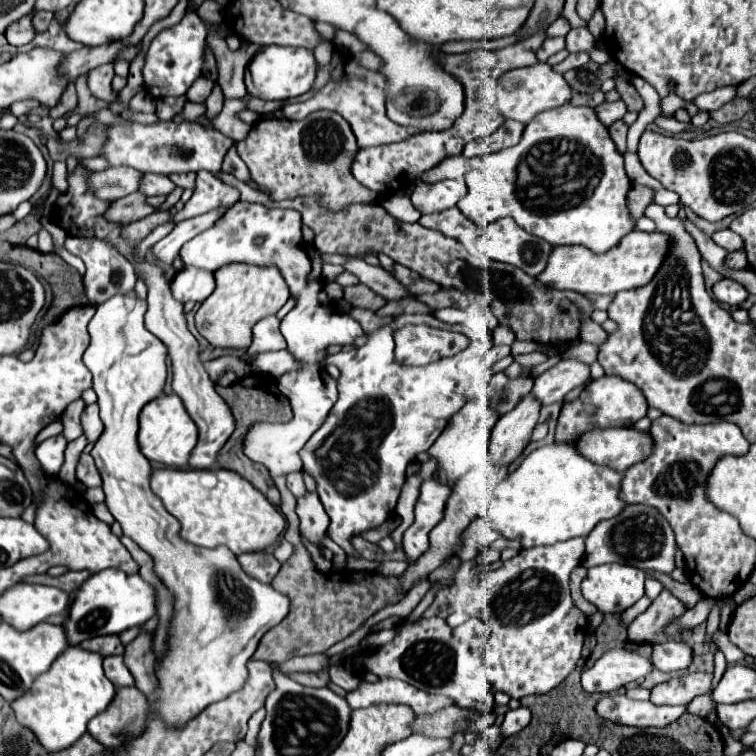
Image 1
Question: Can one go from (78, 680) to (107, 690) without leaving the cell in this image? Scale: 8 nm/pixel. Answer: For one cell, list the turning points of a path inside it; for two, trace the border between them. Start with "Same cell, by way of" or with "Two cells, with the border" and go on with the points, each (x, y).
Same cell, by way of (105, 694)

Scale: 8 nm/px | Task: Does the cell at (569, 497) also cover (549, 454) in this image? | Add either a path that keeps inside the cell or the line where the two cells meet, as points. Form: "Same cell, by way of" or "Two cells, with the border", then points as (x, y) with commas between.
Same cell, by way of (559, 476)

